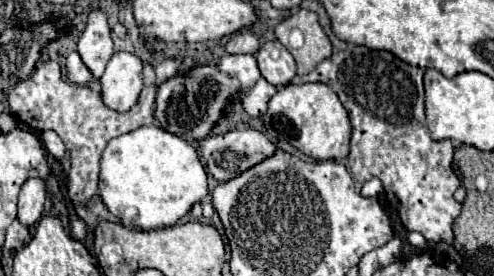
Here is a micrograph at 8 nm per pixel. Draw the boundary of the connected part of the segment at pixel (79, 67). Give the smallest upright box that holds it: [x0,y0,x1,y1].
[66,50,94,84]

